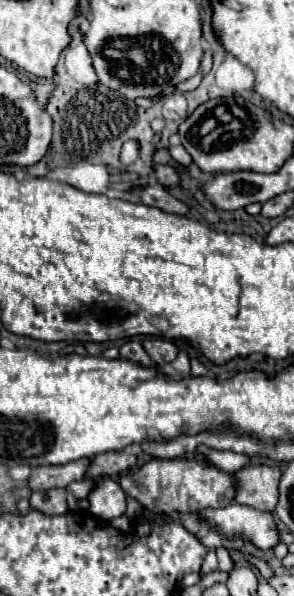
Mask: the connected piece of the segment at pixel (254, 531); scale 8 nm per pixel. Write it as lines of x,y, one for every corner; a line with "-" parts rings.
232,503
222,509
198,511
196,517
216,523
222,529
224,537
244,535
260,549
270,549
278,545
278,529
274,527
272,515
266,511
256,511
252,507

